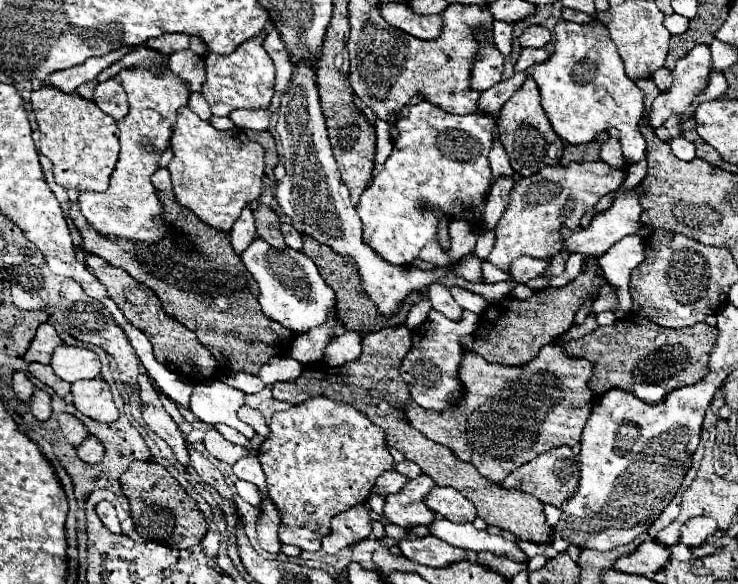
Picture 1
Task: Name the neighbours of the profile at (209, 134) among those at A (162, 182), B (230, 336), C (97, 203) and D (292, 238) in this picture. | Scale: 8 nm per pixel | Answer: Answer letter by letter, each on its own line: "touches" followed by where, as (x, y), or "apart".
A: touches (170, 178)
B: touches (197, 215)
C: touches (174, 123)
D: apart

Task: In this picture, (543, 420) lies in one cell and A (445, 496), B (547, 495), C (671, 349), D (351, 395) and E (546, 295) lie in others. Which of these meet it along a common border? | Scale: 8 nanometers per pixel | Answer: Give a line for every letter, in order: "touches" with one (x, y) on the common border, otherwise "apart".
A: apart
B: touches (535, 457)
C: touches (583, 357)
D: touches (447, 447)
E: touches (526, 361)

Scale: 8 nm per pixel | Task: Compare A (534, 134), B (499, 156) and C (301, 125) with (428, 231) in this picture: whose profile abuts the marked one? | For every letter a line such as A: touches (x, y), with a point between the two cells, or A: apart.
A: touches (496, 125)
B: touches (488, 158)
C: touches (371, 246)

